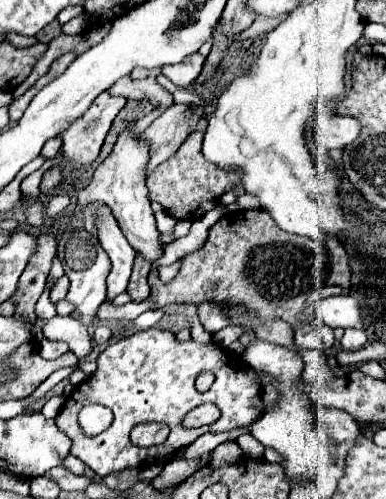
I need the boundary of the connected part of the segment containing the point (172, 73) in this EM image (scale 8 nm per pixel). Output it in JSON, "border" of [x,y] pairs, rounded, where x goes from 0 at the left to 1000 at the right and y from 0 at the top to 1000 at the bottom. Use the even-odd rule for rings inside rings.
{"border":[[[505,104],[500,112],[484,112],[484,116],[479,116],[474,124],[464,124],[464,128],[427,132],[427,136],[422,136],[422,152],[433,152],[453,172],[484,176],[484,172],[516,152],[516,144],[521,144],[521,136],[526,136],[526,124],[531,124],[531,116],[526,116],[516,104]]]}

